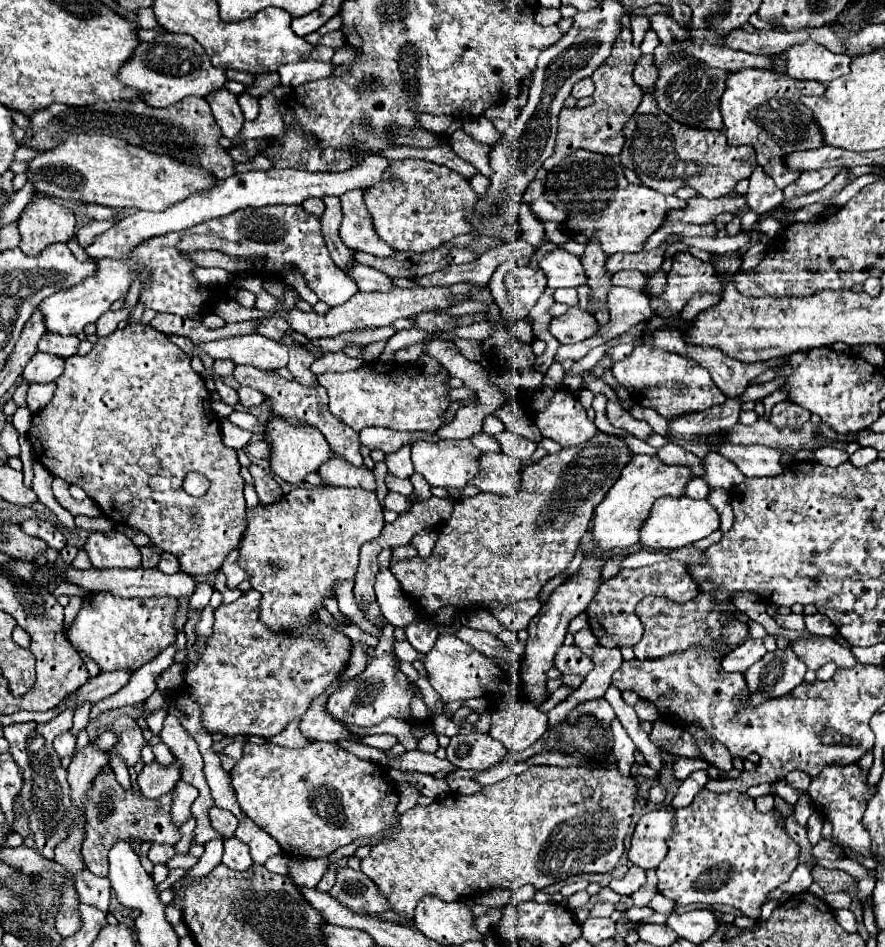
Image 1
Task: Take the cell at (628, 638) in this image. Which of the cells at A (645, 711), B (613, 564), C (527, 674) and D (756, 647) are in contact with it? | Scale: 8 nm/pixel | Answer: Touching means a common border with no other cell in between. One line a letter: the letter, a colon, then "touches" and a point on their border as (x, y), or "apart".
A: apart
B: touches (612, 576)
C: touches (593, 596)
D: apart

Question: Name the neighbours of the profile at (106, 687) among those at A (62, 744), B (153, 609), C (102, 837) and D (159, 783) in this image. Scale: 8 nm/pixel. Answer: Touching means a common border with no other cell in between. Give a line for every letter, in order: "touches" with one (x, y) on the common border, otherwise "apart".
A: apart
B: touches (116, 670)
C: apart
D: apart

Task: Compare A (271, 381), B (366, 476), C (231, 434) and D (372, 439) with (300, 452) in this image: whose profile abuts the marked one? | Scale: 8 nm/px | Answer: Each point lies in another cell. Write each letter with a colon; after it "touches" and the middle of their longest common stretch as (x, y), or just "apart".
A: touches (306, 426)
B: touches (325, 462)
C: apart
D: apart

